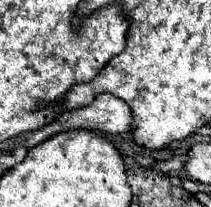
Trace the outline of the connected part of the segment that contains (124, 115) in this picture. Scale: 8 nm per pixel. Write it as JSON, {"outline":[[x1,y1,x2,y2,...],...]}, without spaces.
{"outline":[[97,94,89,106,75,108,69,112,63,110,51,124,23,136,21,144,31,148,41,144,55,132,65,132,71,128,89,128,105,134,121,134,131,130,131,120,133,120,133,112,127,102,119,100,113,94]]}

